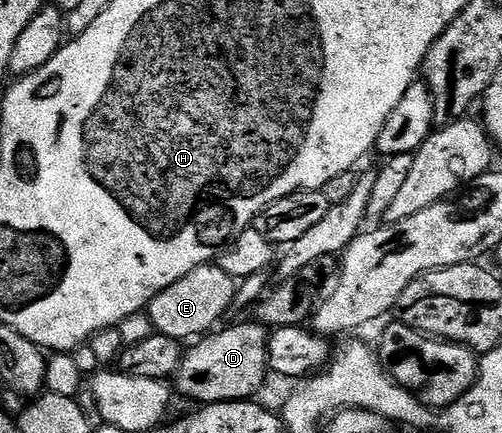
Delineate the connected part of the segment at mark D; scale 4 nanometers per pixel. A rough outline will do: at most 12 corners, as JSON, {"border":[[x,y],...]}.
{"border":[[254,319],[184,352],[173,389],[200,406],[246,401],[269,377]]}

